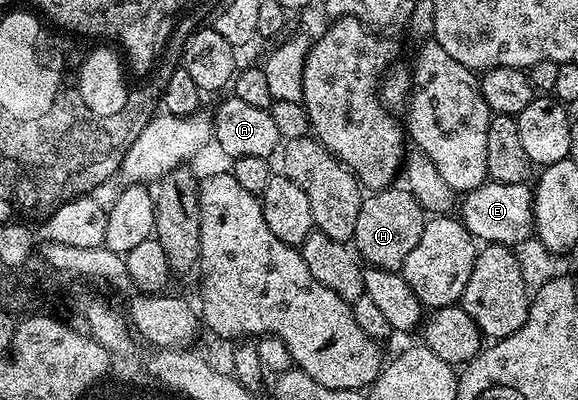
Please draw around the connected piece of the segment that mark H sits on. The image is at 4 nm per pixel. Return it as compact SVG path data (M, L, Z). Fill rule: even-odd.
M389 186L373 191L361 199L358 223L354 225L354 234L351 238L351 243L354 245L359 259L365 265L373 268L385 268L388 272L400 272L403 269L406 257L410 255L410 250L414 250L414 246L418 246L418 238L422 238L422 230L426 219L424 208L408 192L408 189L404 186L396 187Z

